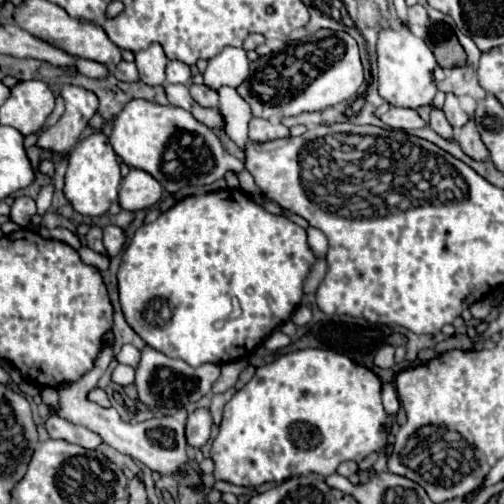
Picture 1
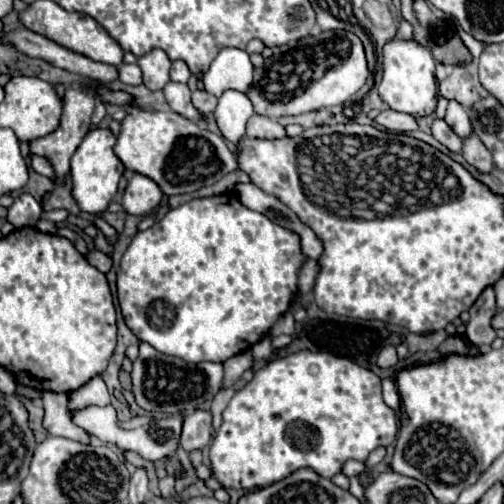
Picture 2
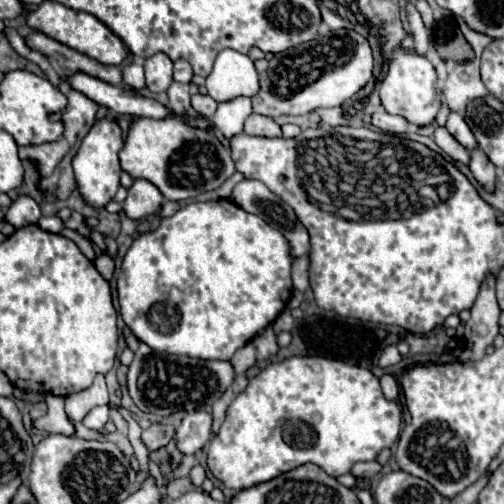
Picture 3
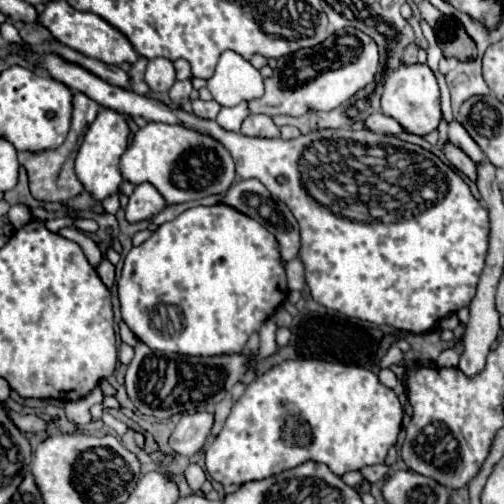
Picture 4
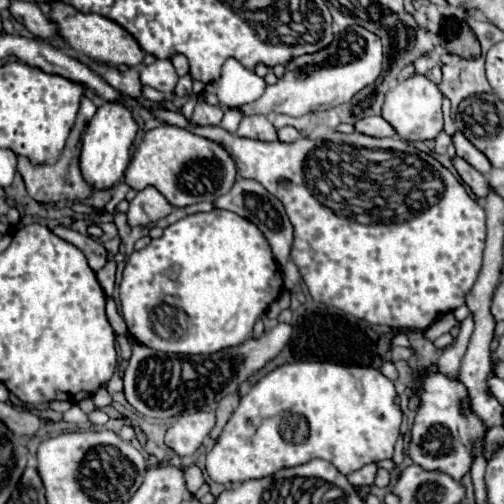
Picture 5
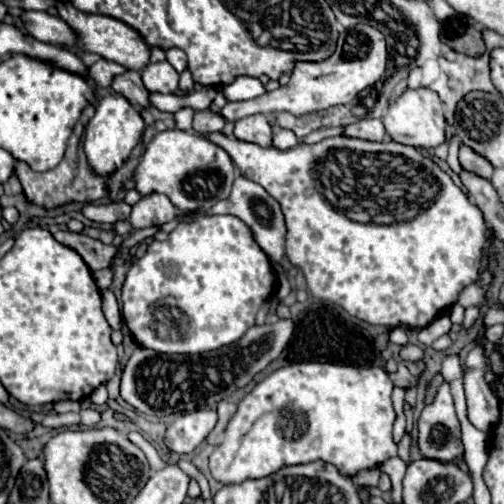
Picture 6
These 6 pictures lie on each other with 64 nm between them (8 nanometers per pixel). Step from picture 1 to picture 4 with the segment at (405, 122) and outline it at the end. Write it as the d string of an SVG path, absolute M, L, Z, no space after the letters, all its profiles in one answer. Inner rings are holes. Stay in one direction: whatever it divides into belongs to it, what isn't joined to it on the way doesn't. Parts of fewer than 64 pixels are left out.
M370 114L370 116L366 116L364 118L364 126L370 132L392 134L392 136L398 136L402 132L402 126L396 120L392 120L390 116L384 116L384 114Z

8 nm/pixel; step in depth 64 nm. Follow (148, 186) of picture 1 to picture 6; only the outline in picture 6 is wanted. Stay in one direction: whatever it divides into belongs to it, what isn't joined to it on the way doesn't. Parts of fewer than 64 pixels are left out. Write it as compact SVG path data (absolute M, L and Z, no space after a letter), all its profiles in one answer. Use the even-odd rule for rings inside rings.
M150 194L142 196L138 204L132 206L130 224L134 228L150 228L150 226L162 226L176 218L176 208L164 194Z

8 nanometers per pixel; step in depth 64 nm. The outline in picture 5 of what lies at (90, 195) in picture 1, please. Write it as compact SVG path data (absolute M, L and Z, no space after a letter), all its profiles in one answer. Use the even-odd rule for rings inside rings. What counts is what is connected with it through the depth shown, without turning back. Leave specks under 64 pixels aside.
M104 102L94 118L90 120L84 136L82 136L82 154L80 154L80 170L86 182L90 182L94 188L102 190L112 184L116 184L128 162L130 162L130 148L134 144L134 138L138 134L138 122L132 114L132 110L124 102Z

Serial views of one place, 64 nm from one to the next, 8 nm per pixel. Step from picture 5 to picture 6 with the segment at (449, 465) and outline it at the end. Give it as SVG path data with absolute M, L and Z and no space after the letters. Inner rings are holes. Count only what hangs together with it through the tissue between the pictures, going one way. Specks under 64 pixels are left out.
M442 382L438 396L426 404L418 420L418 448L424 458L452 462L462 454L460 442L460 422L452 400L452 390L448 382Z

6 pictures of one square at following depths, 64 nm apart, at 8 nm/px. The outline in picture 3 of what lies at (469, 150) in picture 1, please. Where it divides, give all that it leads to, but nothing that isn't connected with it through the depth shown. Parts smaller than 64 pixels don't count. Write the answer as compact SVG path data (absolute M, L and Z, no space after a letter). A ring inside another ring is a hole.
M474 150L470 154L470 170L474 174L474 178L480 182L480 186L486 192L494 192L496 190L496 166L488 160L488 156L482 150Z

